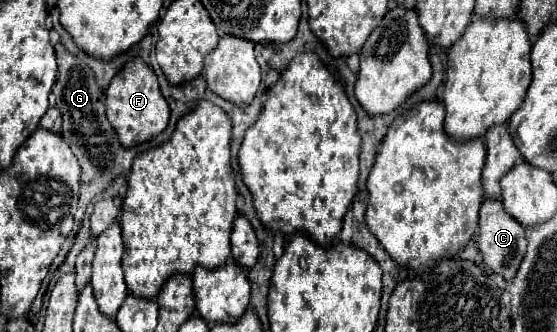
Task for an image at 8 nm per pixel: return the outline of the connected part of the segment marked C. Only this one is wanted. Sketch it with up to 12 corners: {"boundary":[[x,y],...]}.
{"boundary":[[498,199],[480,209],[476,245],[510,281],[526,251],[524,227]]}

